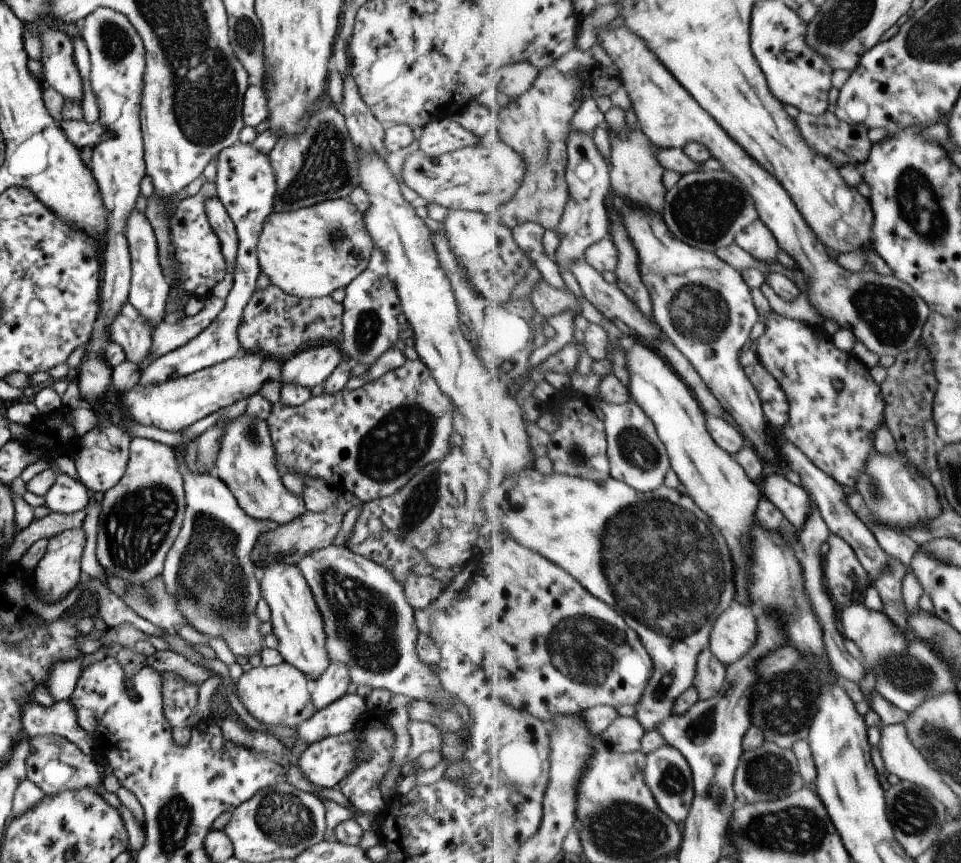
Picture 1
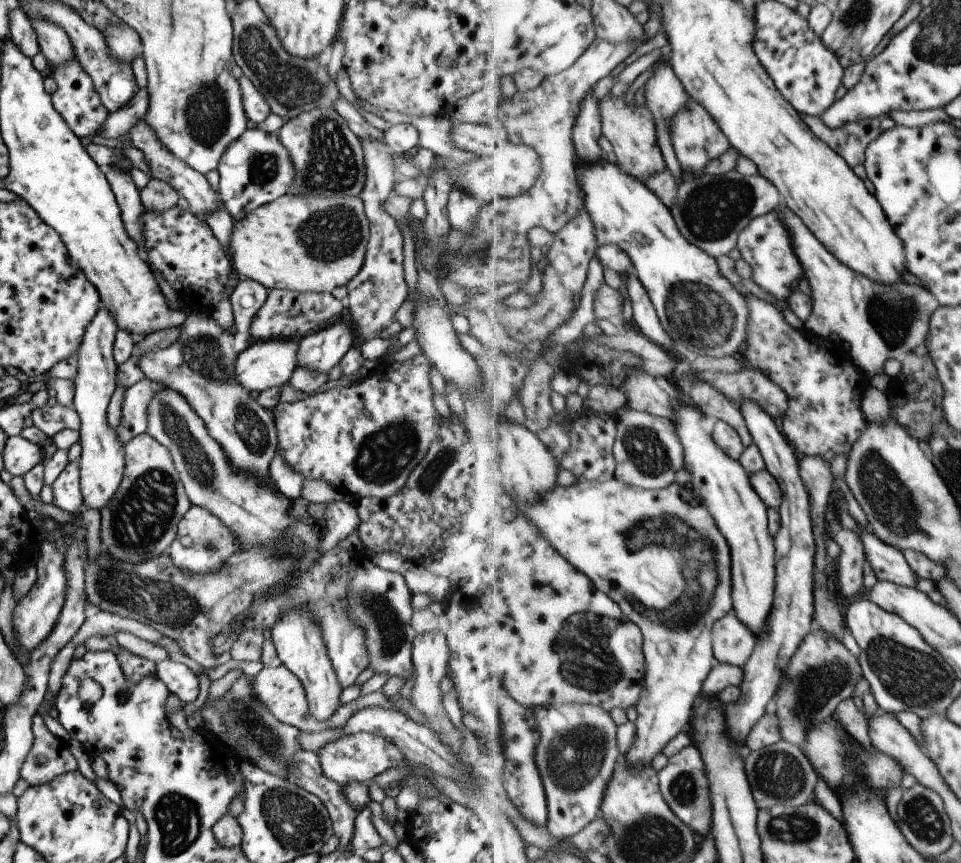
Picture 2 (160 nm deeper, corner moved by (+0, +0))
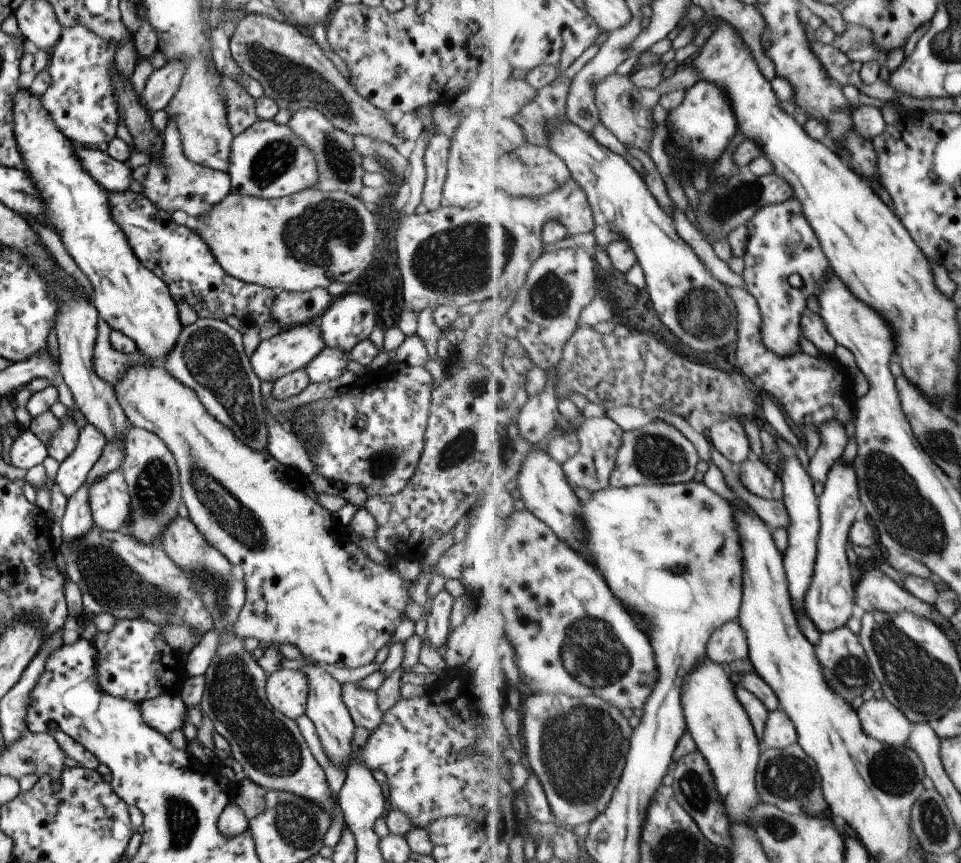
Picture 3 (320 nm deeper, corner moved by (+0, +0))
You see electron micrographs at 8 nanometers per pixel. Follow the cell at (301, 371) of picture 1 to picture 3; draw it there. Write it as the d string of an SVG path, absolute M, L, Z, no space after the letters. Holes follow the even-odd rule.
M355 292L346 293L333 300L331 306L316 321L316 325L325 348L339 348L341 352L348 354L355 344L368 339L375 325L375 308L369 298Z

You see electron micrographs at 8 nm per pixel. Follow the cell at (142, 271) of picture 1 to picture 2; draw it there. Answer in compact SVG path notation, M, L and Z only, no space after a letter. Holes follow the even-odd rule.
M109 166L102 167L102 170L118 204L124 229L129 238L134 240L141 258L145 260L146 253L142 241L142 228L139 223L139 215L143 208L140 203L138 188L127 171L118 171Z

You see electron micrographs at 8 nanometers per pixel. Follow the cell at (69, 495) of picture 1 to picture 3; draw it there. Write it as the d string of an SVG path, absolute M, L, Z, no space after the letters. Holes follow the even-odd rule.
M87 423L83 430L79 430L73 452L59 464L54 479L54 484L57 484L65 498L73 496L87 480L89 470L96 464L105 444L105 436L91 424Z

